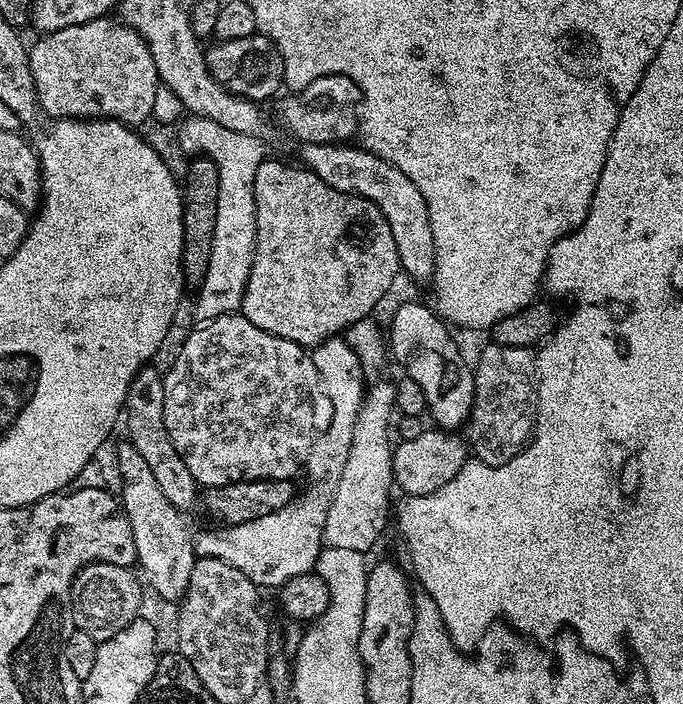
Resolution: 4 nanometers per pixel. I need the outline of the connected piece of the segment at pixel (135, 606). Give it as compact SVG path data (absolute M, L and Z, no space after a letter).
M97 562L85 564L84 569L76 575L72 584L72 614L77 629L86 631L91 638L97 641L114 638L118 630L130 626L141 615L140 588L141 581L135 571L129 570L125 565L106 564Z

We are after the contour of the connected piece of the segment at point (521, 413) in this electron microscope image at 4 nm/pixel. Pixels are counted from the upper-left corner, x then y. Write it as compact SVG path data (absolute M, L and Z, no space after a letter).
M488 342L476 364L474 360L472 381L474 402L466 425L466 443L475 459L497 468L513 460L524 449L534 431L536 357L533 349Z

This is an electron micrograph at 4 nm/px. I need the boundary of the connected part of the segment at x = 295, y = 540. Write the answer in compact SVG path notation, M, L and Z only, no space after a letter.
M347 339L323 340L311 349L310 355L332 403L332 421L317 436L308 455L308 488L301 487L291 502L282 506L282 510L274 510L274 514L266 514L263 518L254 518L241 524L216 526L213 532L197 531L192 538L197 557L218 558L242 570L246 578L264 590L279 589L281 584L290 582L290 578L298 578L298 574L315 569L324 542L326 514L336 493L342 466L346 466L346 457L350 455L354 422L366 391L364 371L360 369L358 358Z

